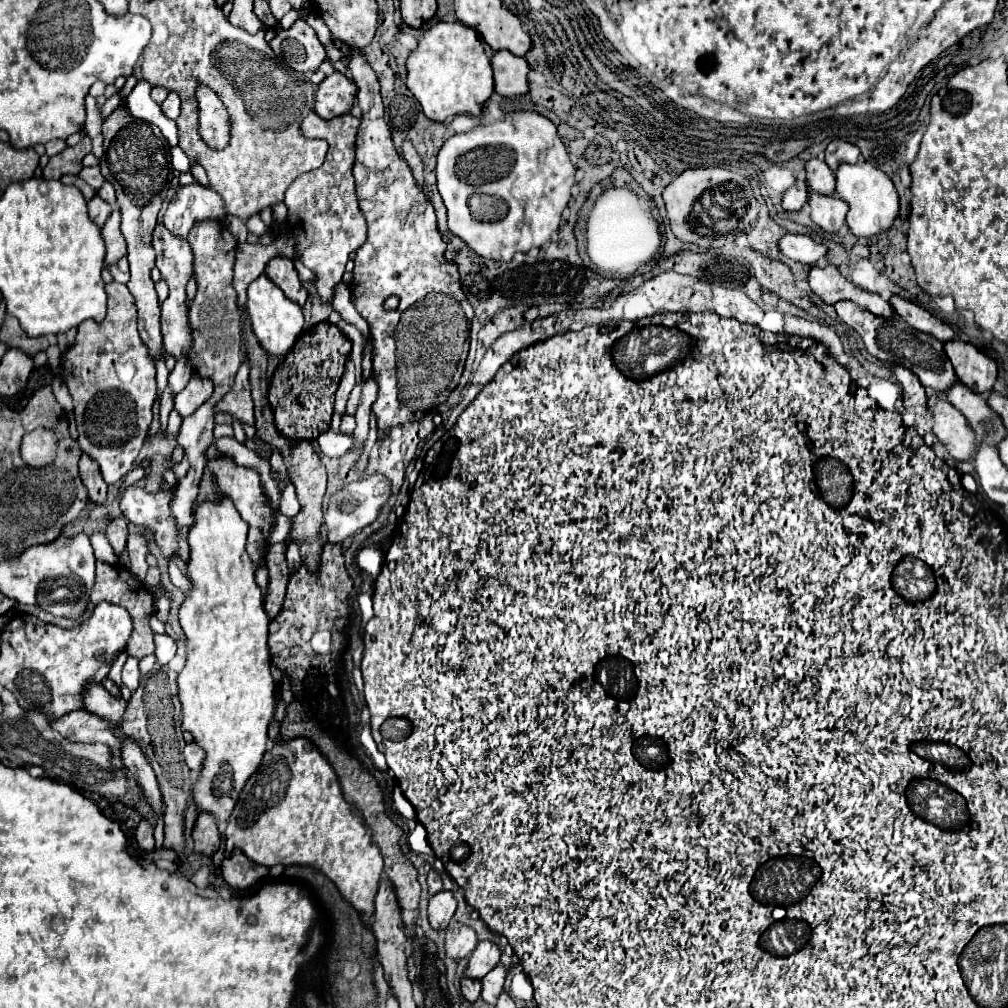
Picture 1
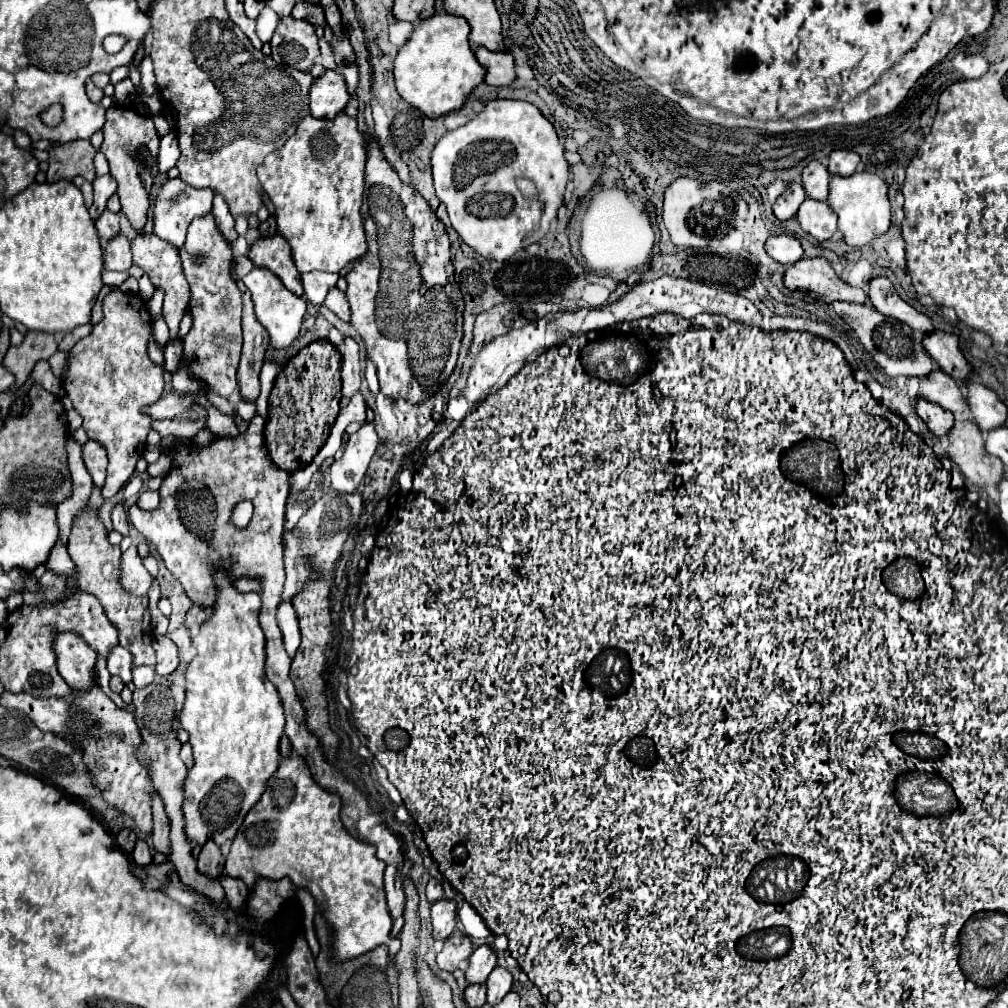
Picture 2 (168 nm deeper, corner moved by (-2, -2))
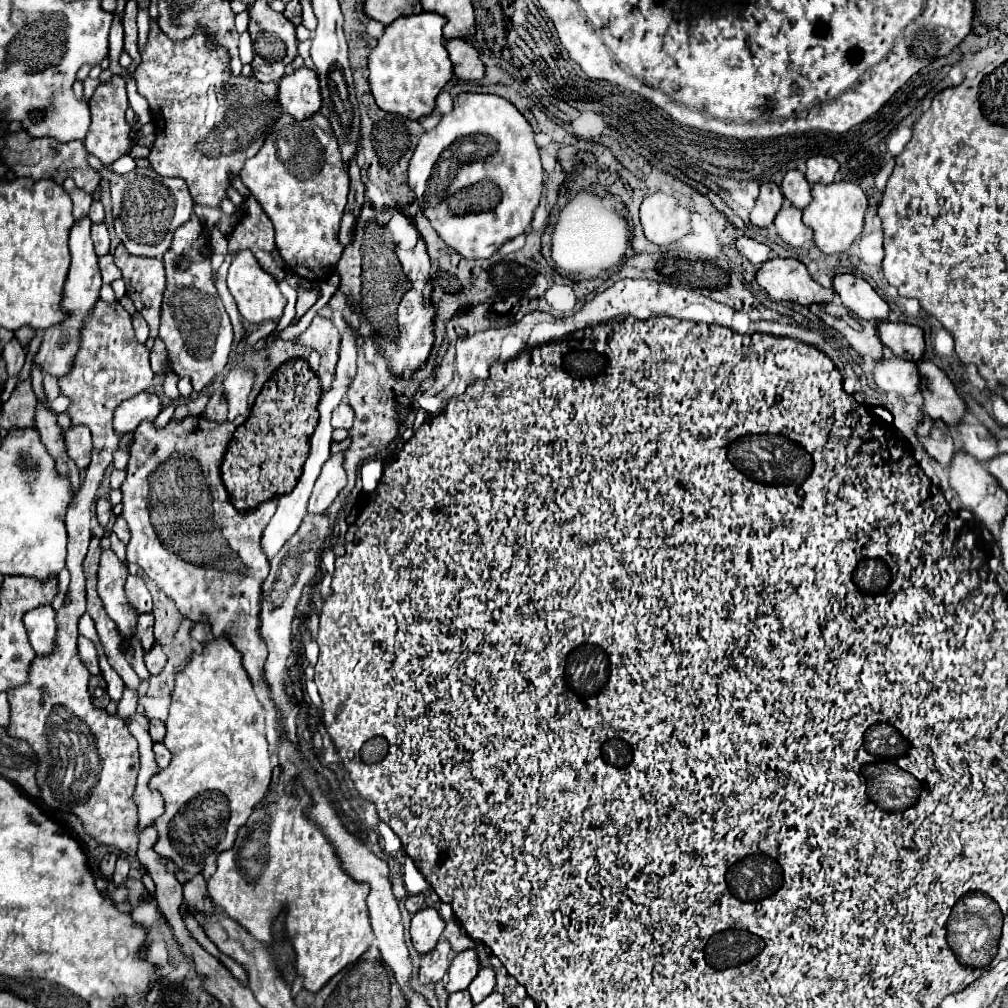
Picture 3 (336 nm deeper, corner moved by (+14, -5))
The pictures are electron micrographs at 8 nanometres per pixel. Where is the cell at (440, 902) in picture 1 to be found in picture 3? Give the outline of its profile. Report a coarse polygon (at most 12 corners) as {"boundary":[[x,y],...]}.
{"boundary":[[434,907],[412,917],[410,935],[418,953],[432,951],[444,919]]}

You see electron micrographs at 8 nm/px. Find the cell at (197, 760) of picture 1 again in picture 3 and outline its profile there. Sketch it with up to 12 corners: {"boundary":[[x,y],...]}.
{"boundary":[[154,743],[154,755],[160,769],[172,759],[162,743]]}

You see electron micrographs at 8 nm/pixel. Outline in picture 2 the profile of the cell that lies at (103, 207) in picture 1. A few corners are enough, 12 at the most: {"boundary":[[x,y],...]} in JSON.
{"boundary":[[104,212],[96,220],[98,236],[108,244],[120,234],[118,214]]}

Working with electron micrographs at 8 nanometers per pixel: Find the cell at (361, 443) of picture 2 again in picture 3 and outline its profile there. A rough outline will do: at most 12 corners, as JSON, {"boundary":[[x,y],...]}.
{"boundary":[[344,453],[322,465],[310,513],[324,513],[346,485]]}

